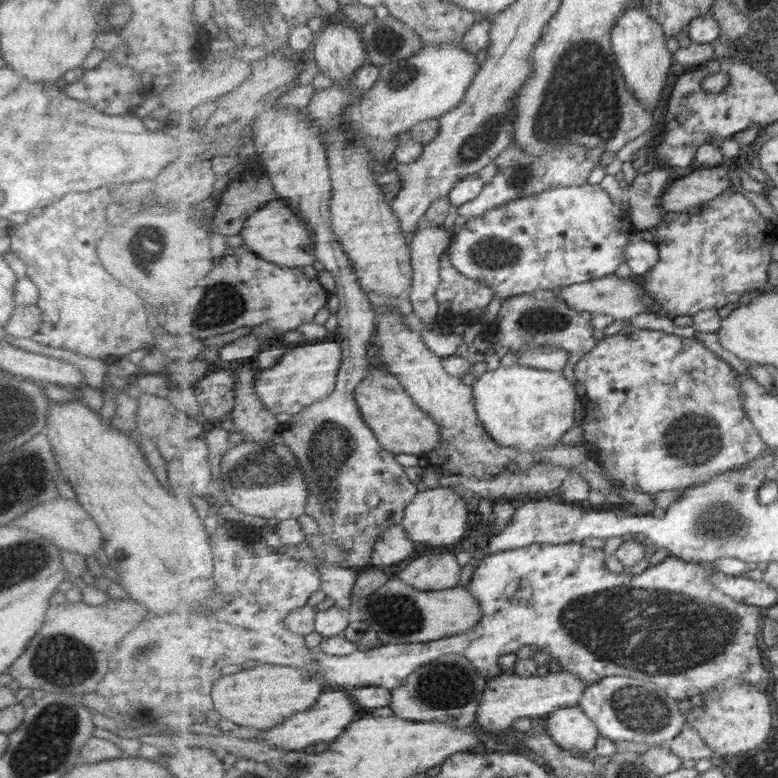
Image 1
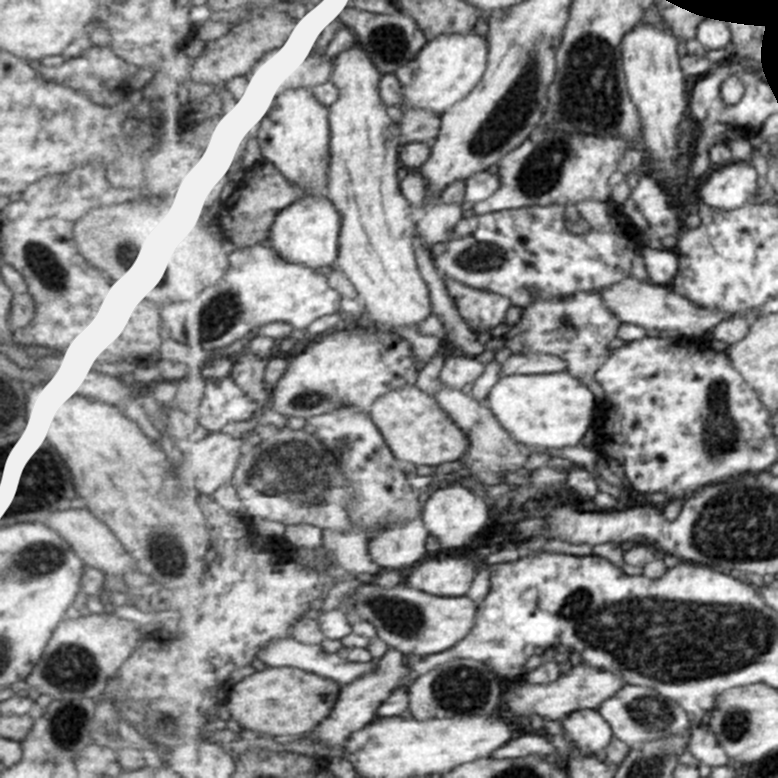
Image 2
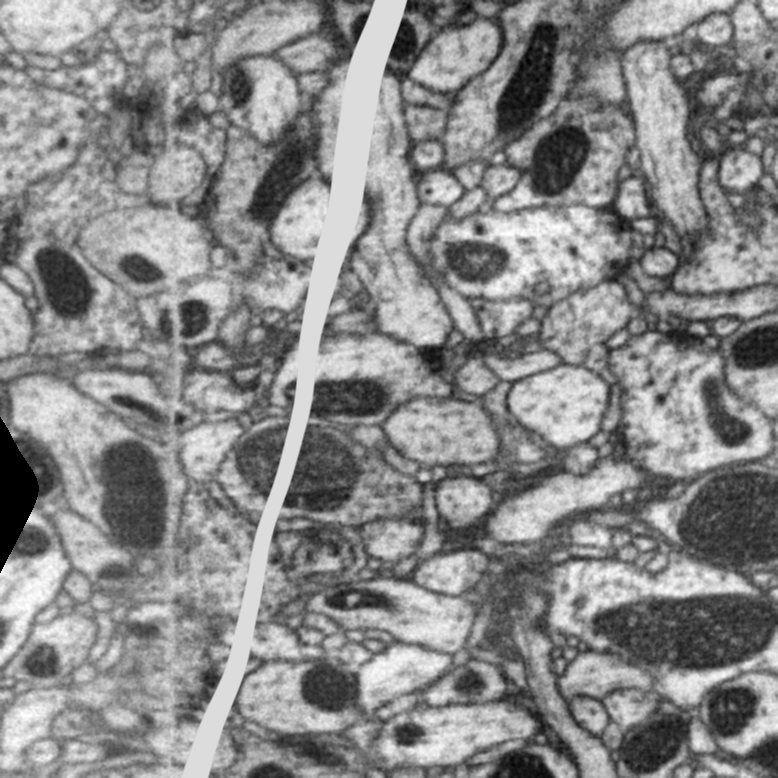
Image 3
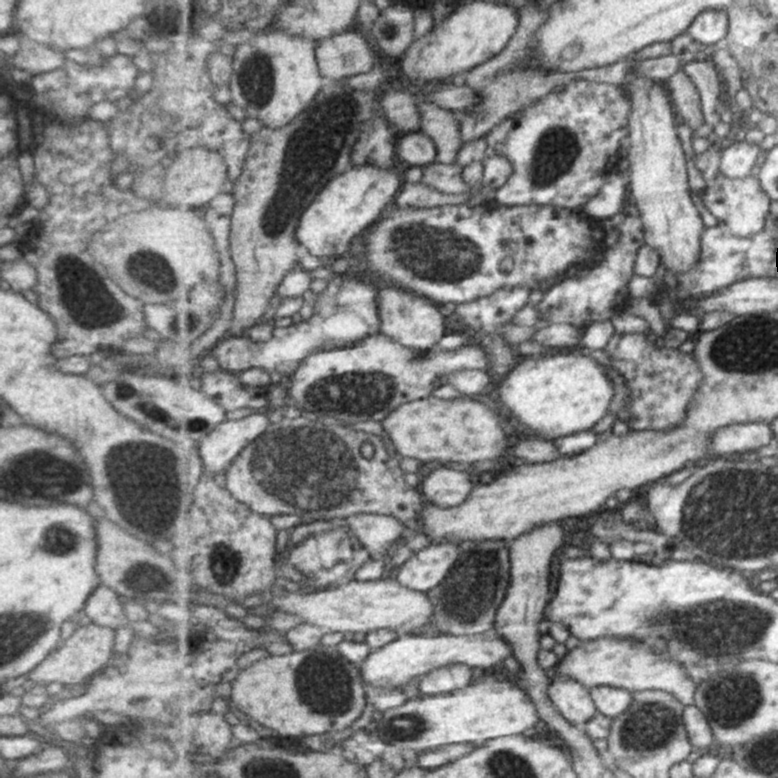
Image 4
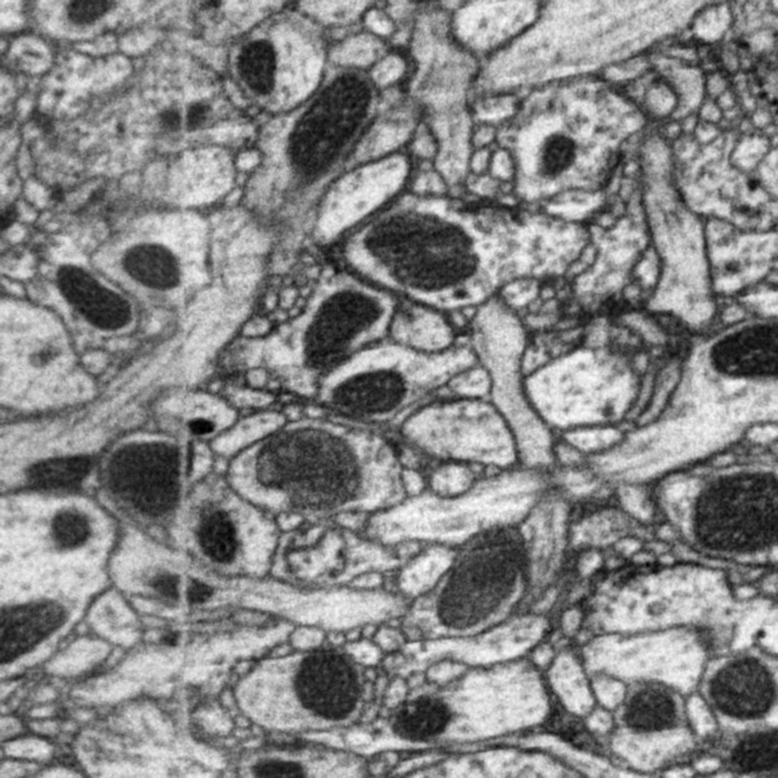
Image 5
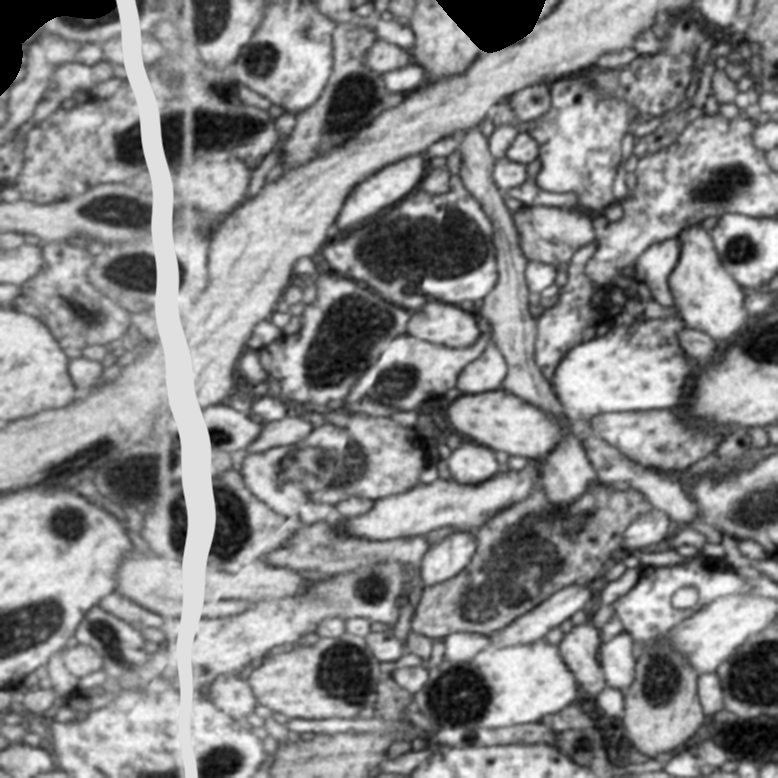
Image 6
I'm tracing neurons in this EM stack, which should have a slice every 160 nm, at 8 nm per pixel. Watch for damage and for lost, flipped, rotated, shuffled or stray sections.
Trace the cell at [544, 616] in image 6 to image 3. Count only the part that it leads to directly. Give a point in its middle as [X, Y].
[400, 670]

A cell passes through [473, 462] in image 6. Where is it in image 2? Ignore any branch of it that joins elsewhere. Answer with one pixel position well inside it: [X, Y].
[453, 513]

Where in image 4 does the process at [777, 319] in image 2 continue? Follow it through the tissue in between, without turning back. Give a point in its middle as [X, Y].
[762, 366]

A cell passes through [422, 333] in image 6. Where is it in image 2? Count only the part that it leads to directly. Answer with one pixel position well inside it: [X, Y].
[376, 250]

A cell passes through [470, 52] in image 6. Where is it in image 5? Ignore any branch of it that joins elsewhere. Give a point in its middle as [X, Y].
[445, 73]

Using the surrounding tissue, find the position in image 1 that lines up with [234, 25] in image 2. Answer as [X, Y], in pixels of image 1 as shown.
[246, 32]

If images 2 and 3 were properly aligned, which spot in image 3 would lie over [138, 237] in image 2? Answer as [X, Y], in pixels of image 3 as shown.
[143, 243]

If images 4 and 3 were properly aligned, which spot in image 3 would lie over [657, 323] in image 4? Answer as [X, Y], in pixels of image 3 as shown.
[674, 327]

